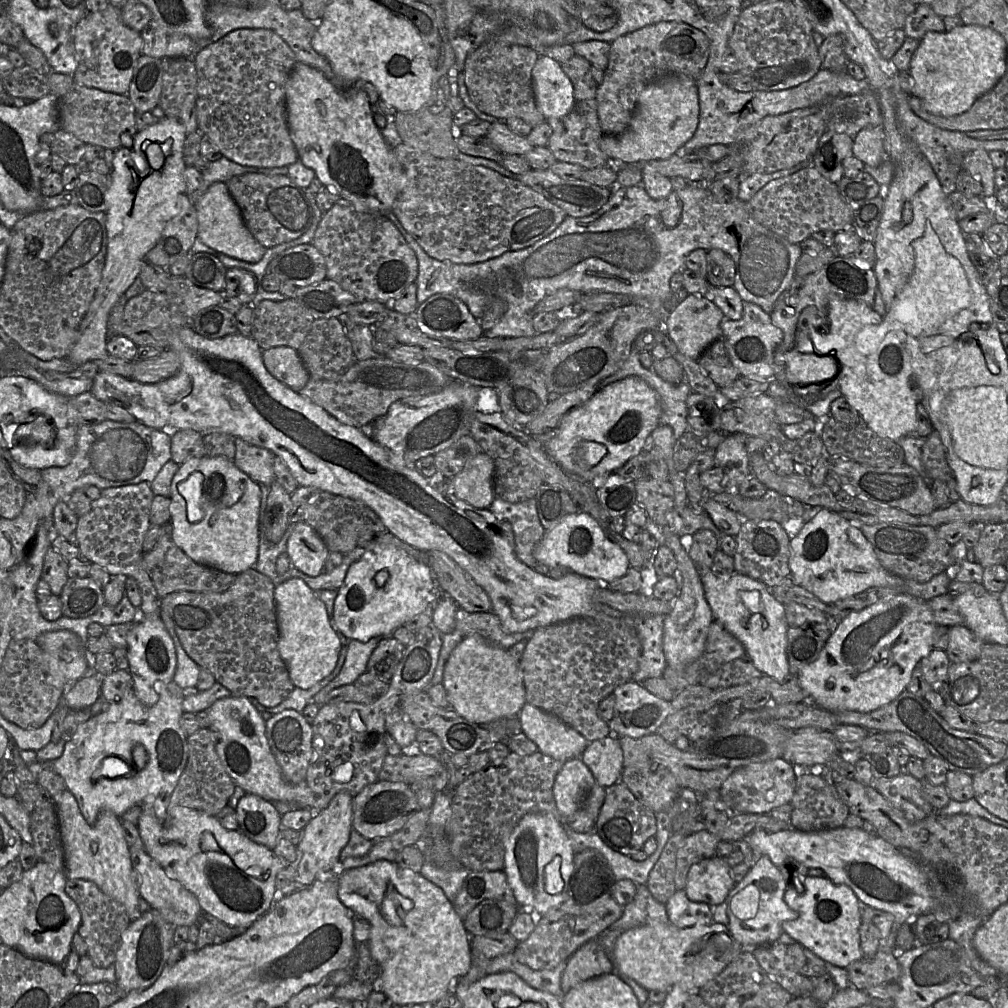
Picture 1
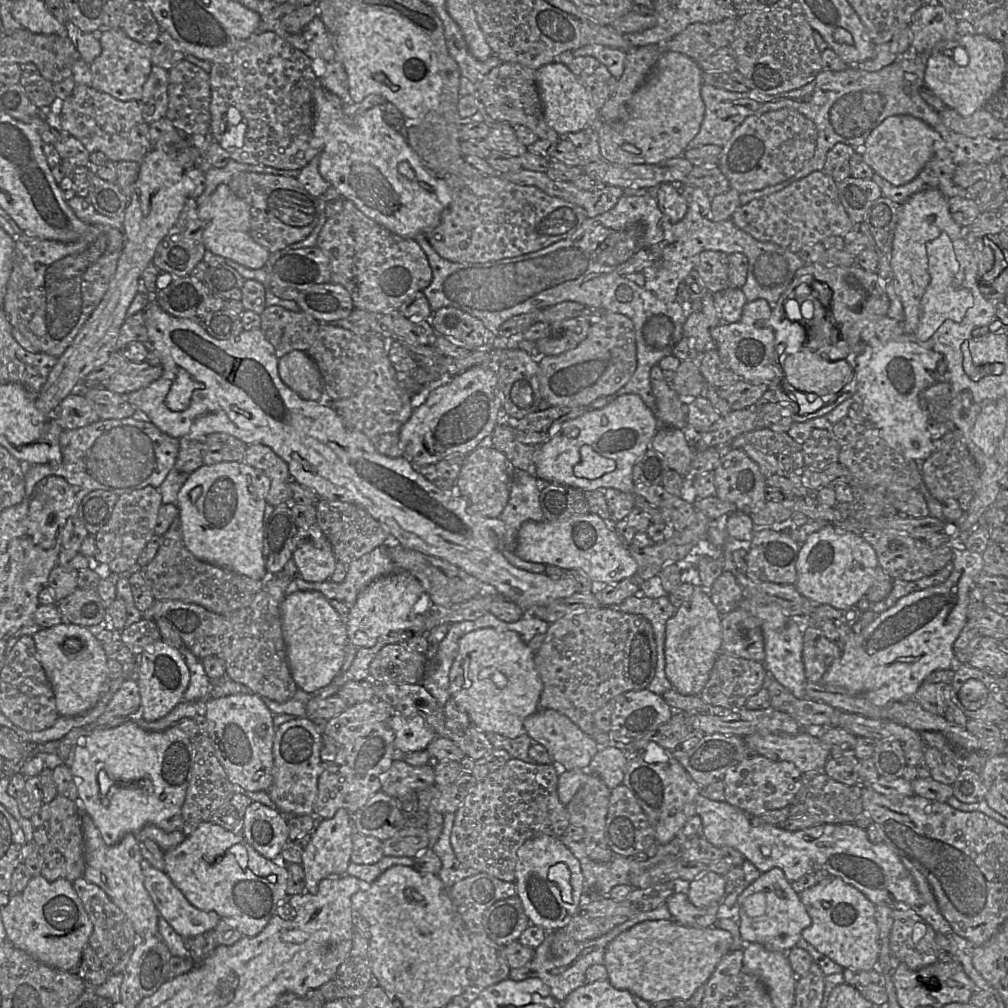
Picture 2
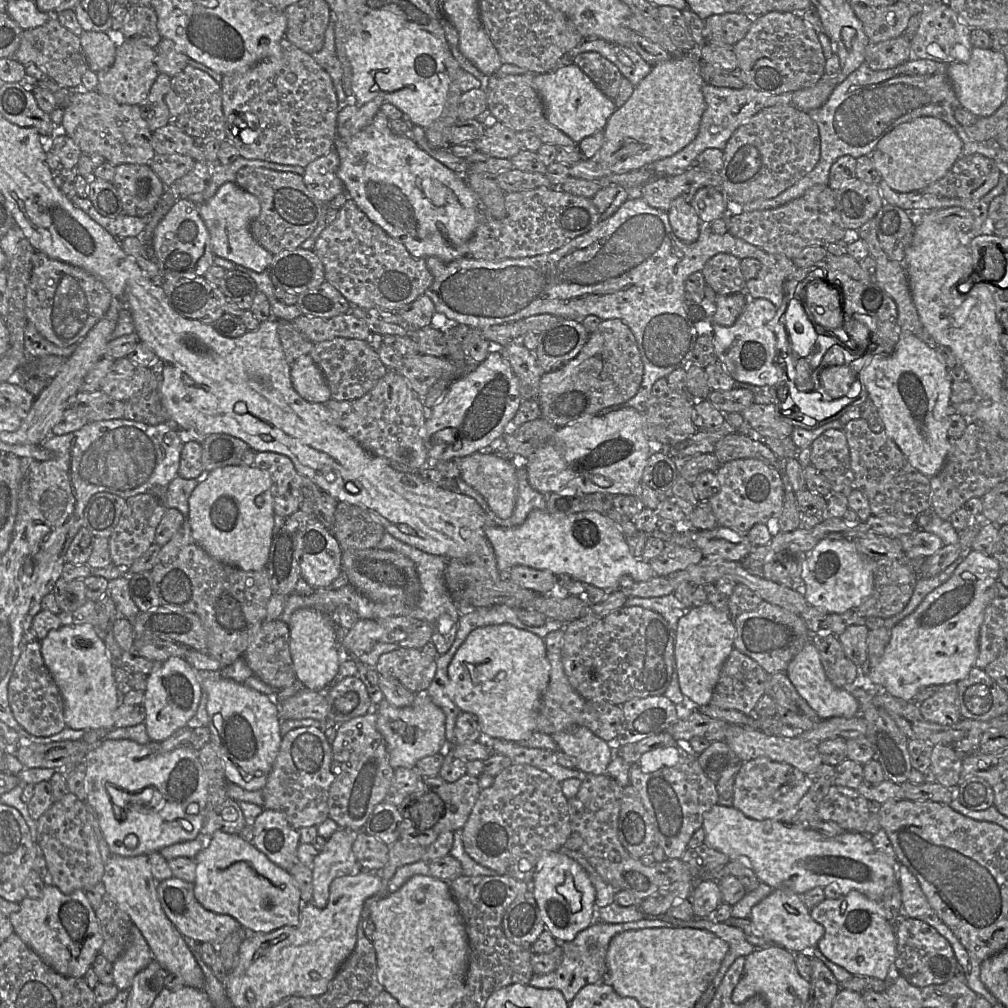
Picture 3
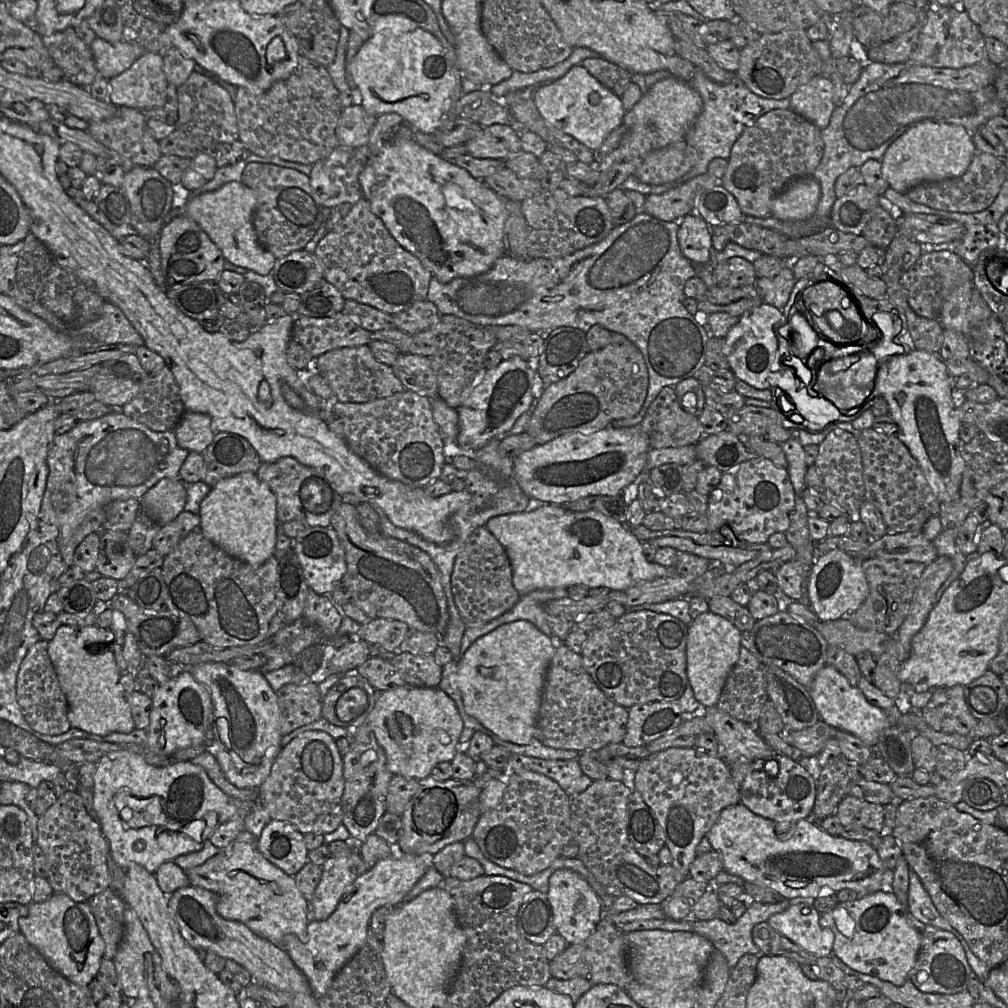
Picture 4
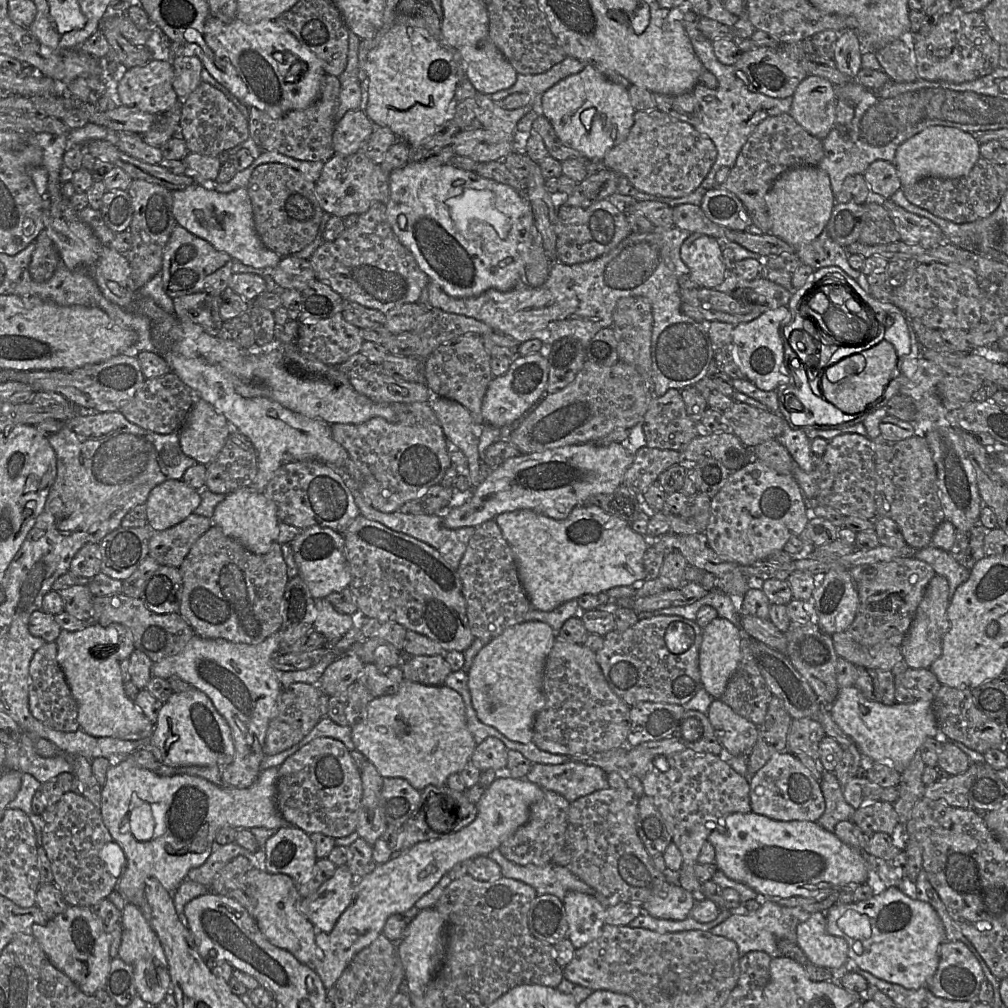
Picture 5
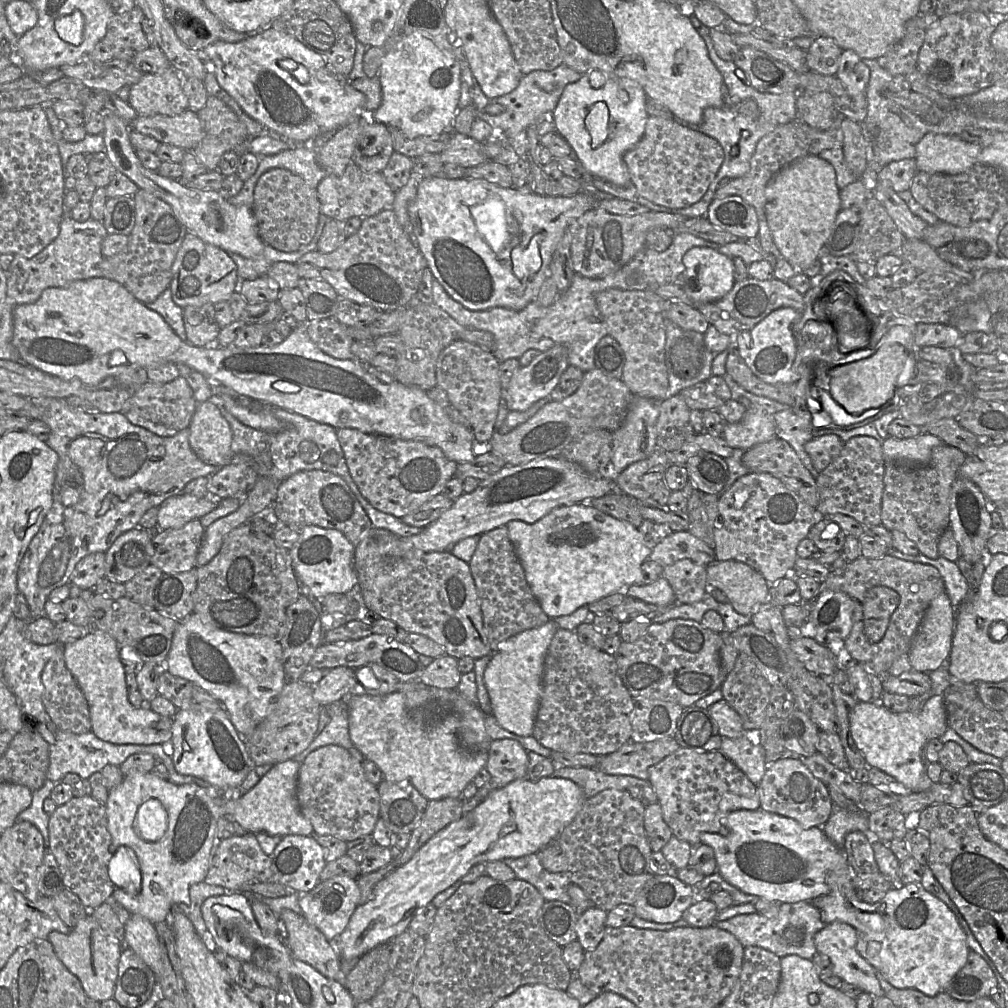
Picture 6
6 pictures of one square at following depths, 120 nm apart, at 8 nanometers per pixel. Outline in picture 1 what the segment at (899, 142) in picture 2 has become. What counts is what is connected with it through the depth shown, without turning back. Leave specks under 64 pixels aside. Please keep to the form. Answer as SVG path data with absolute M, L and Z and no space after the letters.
M882 125L867 126L853 138L853 156L866 165L878 167L889 160L884 147L884 138Z

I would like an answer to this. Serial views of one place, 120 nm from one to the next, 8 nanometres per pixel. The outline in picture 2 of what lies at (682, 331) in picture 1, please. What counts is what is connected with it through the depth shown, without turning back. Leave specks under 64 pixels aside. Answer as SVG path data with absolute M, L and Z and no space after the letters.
M708 292L702 296L701 311L690 314L683 326L683 335L688 339L688 345L700 353L706 352L709 348L715 348L710 330L723 323L712 295Z

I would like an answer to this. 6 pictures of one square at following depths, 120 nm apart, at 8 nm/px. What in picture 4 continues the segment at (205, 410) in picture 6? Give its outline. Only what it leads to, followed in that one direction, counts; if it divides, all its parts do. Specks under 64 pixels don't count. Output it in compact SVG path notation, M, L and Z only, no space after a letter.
M191 411L183 414L174 430L181 448L199 453L205 451L215 435L211 428L211 416Z

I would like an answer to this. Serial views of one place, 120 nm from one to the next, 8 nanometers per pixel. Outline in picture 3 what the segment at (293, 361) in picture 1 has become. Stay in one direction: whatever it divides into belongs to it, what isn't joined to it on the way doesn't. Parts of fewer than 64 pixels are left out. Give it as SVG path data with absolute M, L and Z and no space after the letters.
M309 355L300 356L291 364L290 376L294 390L307 402L325 404L331 399L326 380Z

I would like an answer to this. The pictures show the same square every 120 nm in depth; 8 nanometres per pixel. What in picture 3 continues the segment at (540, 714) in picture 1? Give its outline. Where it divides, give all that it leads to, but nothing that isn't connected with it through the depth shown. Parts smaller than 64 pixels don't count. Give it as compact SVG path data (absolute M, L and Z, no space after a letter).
M575 726L551 735L558 751L568 755L575 768L586 774L605 775L614 757L606 741L594 735L584 726Z

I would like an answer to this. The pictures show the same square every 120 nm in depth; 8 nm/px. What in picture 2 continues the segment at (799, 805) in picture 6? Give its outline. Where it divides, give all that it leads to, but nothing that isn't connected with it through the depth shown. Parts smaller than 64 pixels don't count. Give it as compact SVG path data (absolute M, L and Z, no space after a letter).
M751 755L731 769L724 777L725 801L749 817L789 807L802 785L802 773L794 764Z

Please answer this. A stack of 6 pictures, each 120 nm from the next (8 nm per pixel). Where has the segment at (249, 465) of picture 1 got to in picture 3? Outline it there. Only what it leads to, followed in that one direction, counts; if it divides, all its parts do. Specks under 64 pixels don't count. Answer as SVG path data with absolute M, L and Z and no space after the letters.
M257 452L255 454L254 467L269 474L275 514L283 518L289 517L298 510L313 514L314 504L322 490L309 478L300 475L291 459L275 452Z

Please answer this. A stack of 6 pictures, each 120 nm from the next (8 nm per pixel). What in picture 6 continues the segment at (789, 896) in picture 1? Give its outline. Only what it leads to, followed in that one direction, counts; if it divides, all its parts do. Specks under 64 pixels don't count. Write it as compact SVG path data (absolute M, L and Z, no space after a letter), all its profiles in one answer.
M849 865L848 868L828 874L829 892L811 901L821 911L822 921L826 924L843 922L852 926L857 934L857 951L892 986L899 989L915 989L927 996L944 992L954 975L966 964L970 952L966 934L960 927L955 914L943 901L927 892L920 883L891 889L875 904L865 903L856 896L856 890L852 884L854 874L856 873Z

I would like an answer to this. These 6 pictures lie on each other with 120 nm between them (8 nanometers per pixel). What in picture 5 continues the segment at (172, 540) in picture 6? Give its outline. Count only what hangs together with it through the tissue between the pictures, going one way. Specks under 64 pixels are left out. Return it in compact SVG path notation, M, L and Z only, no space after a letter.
M193 513L169 529L155 531L149 541L149 555L161 566L179 568L193 544L211 525L211 519Z

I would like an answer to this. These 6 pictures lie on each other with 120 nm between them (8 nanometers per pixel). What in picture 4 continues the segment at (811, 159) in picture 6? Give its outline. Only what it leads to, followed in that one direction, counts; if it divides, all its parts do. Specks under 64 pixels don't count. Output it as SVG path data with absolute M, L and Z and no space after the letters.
M813 176L791 181L774 199L772 216L782 221L808 220L815 214L821 186Z

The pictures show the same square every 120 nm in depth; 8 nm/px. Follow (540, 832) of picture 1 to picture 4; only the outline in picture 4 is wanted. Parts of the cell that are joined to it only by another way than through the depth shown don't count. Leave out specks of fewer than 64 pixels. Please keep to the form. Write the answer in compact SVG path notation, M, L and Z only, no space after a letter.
M556 870L549 878L549 889L546 895L552 907L556 932L568 944L585 941L594 932L600 919L604 917L604 908L597 893L582 876L572 870Z

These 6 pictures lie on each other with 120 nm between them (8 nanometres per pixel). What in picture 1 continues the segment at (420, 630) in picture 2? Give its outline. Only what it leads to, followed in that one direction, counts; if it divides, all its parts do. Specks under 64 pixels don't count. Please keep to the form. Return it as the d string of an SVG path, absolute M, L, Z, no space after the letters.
M388 548L388 549L372 549L366 550L360 558L355 561L348 569L345 580L342 586L337 590L337 596L334 602L333 618L337 628L342 632L344 636L349 639L358 640L360 642L367 642L370 639L377 636L392 636L393 632L399 627L405 627L405 623L415 616L421 614L425 608L430 605L434 605L440 597L440 592L437 587L435 577L428 564L420 562L404 550L399 548Z

